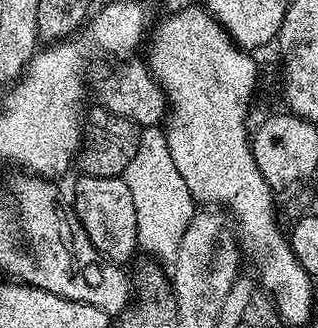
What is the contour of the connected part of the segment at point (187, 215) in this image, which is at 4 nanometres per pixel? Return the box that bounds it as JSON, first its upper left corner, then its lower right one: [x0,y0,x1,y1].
[124,126,196,259]

